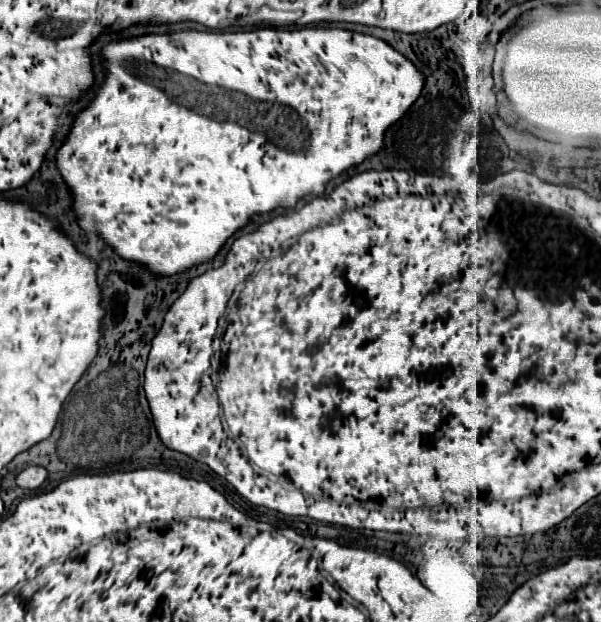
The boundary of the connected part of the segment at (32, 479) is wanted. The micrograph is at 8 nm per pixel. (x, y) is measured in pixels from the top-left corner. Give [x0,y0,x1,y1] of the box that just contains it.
[16,466,48,490]

